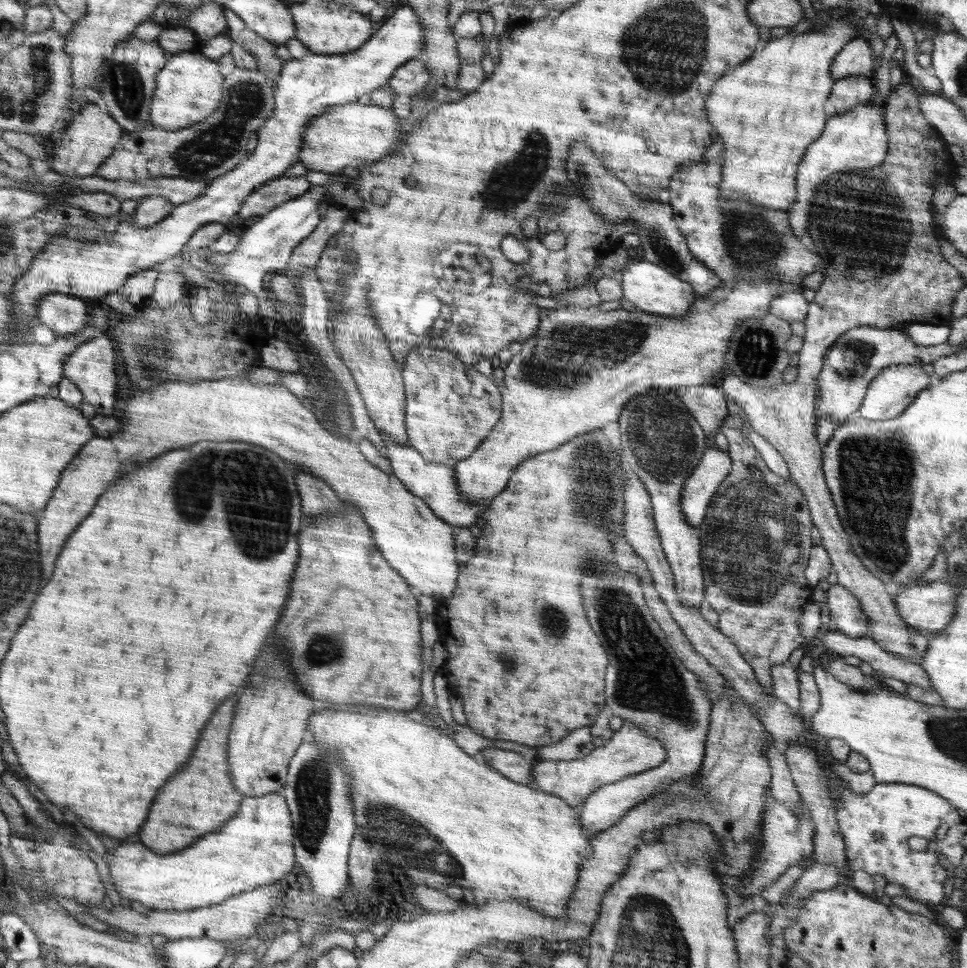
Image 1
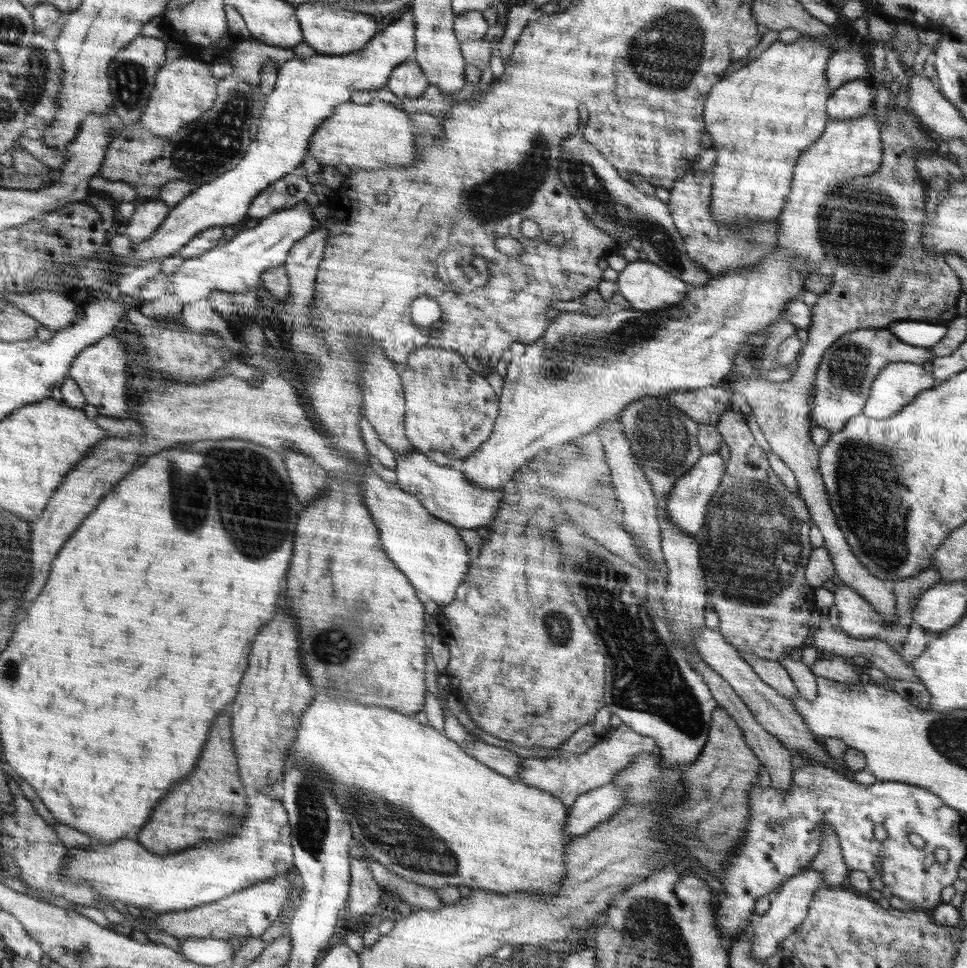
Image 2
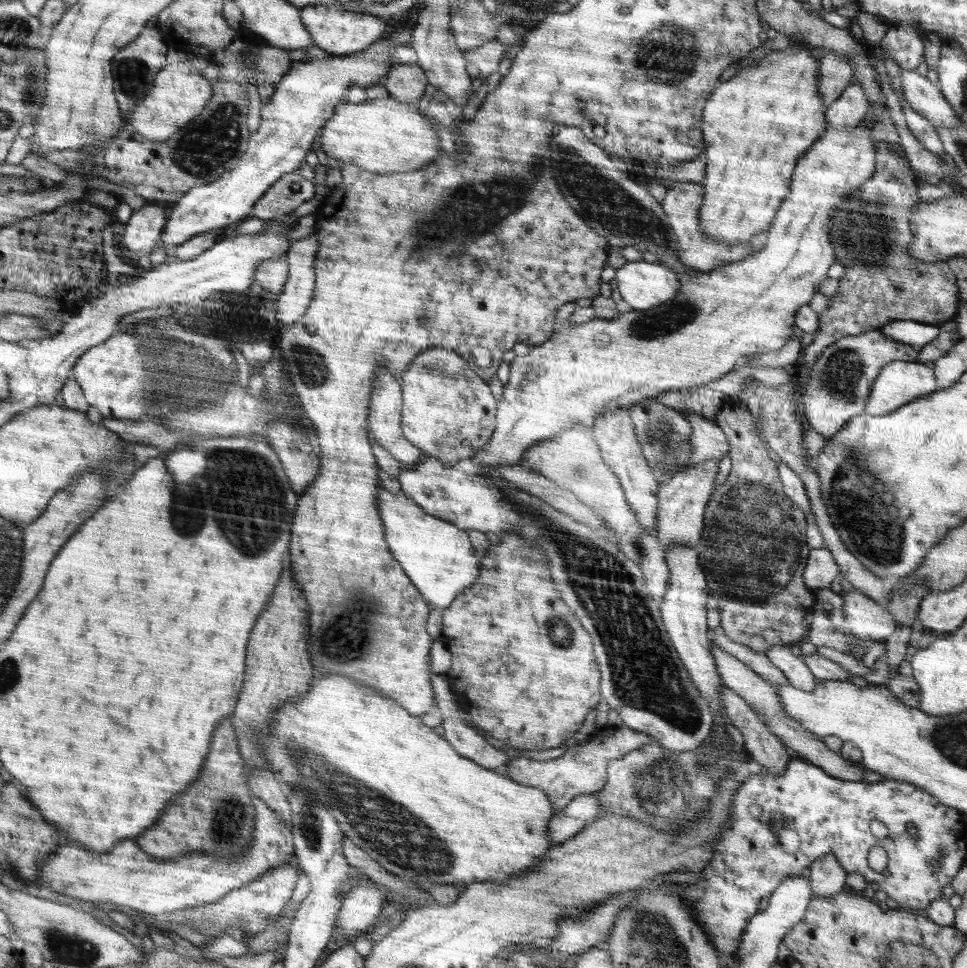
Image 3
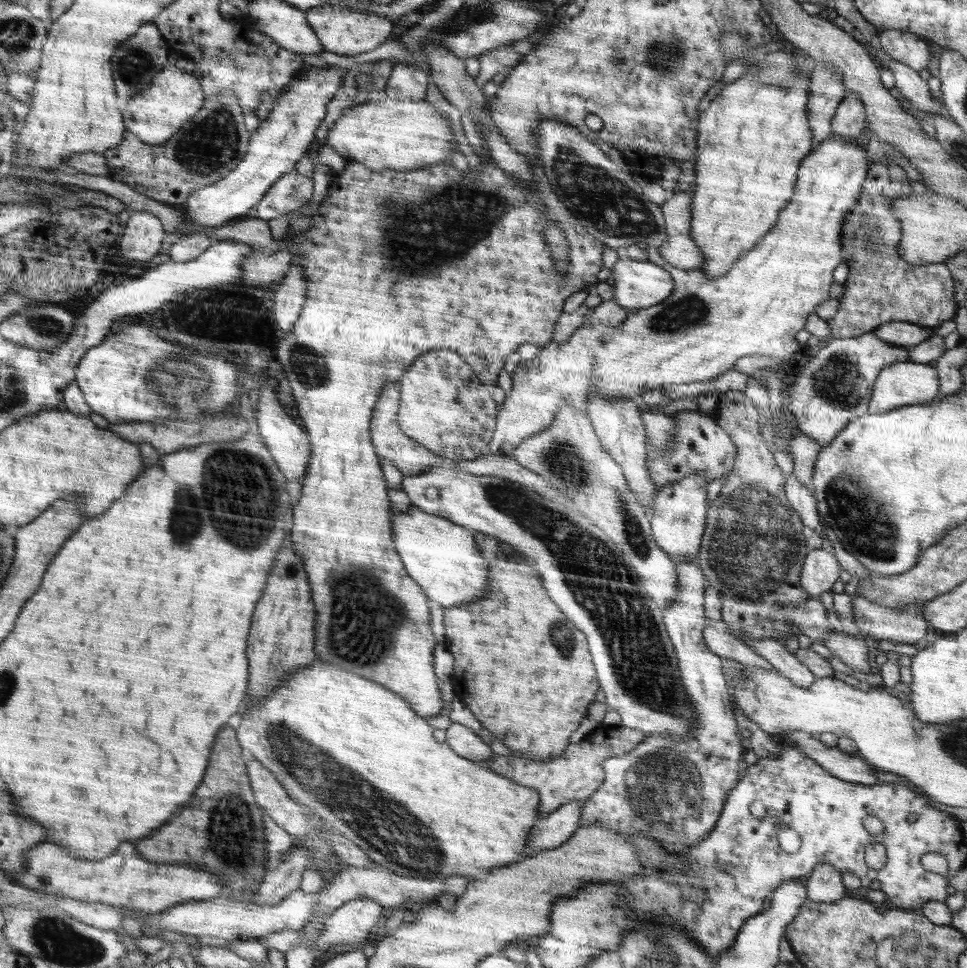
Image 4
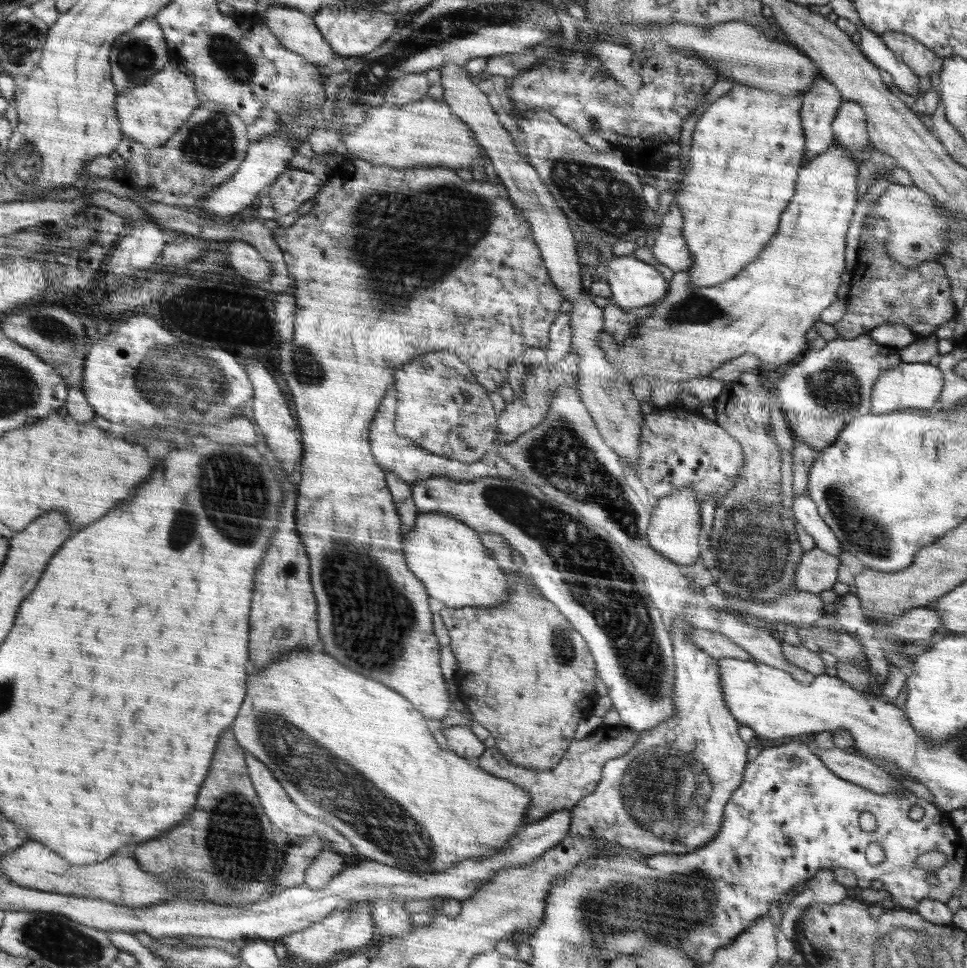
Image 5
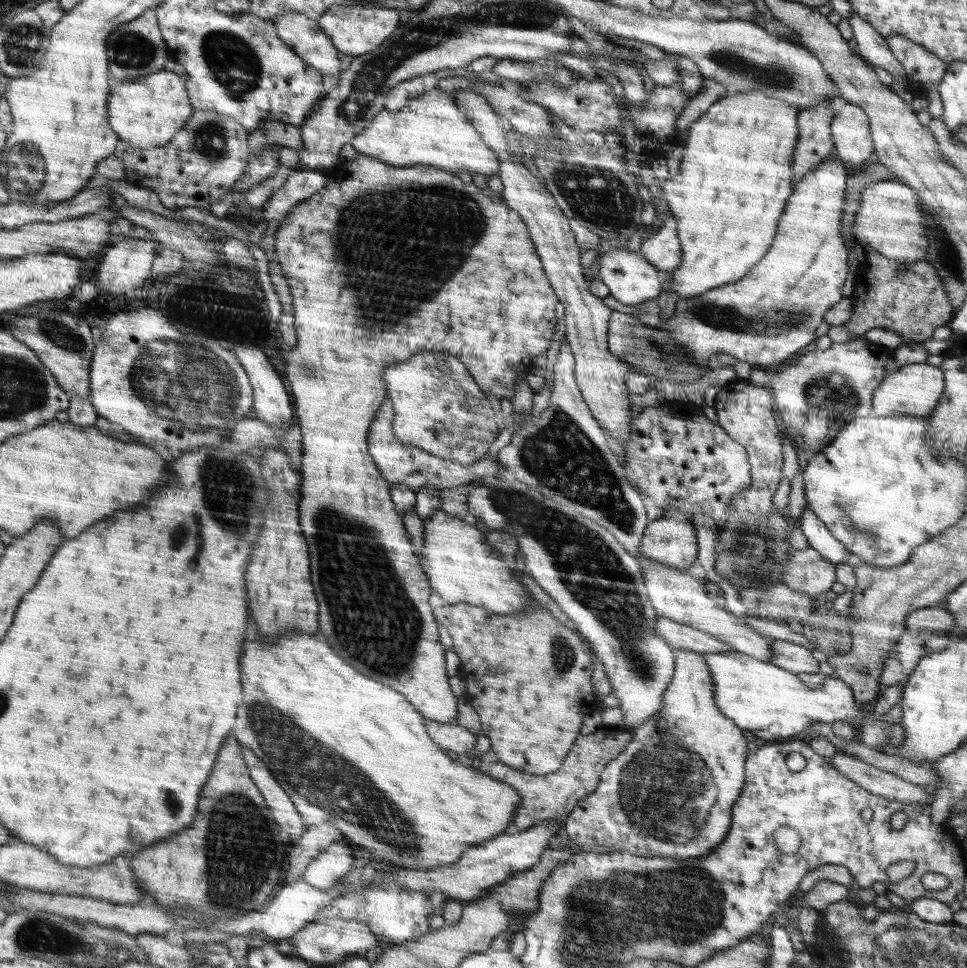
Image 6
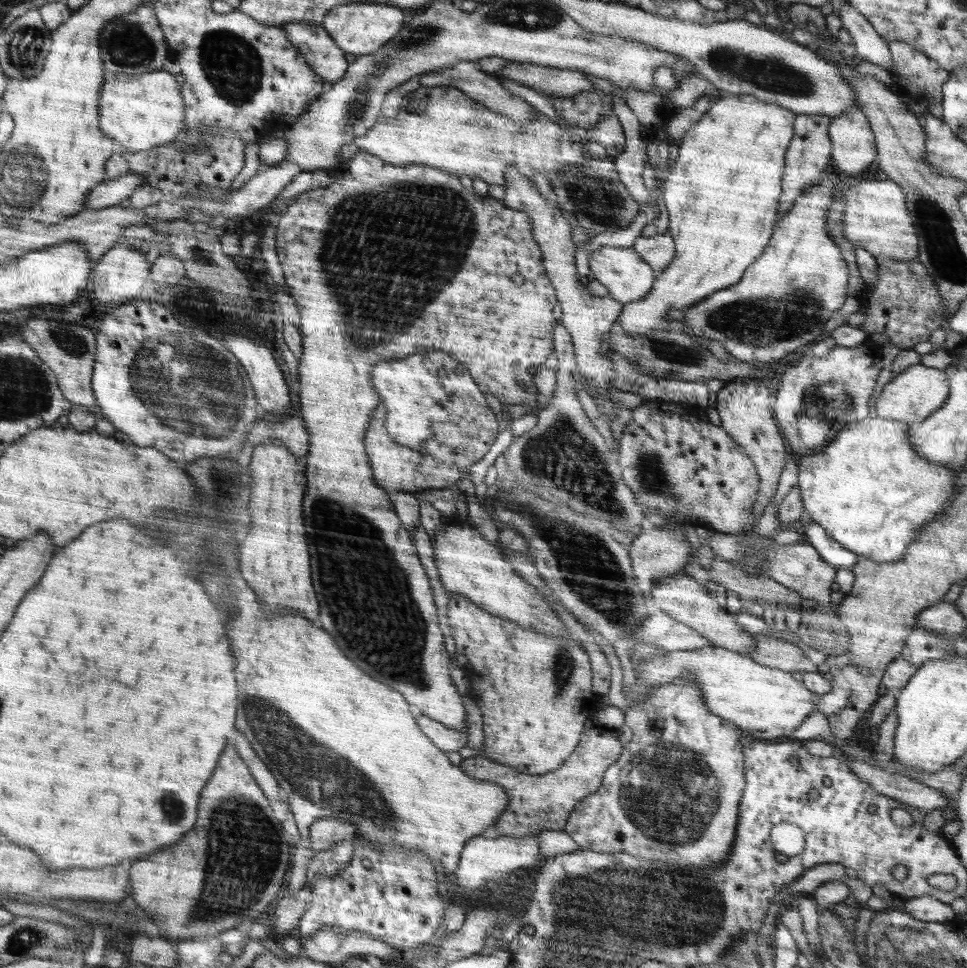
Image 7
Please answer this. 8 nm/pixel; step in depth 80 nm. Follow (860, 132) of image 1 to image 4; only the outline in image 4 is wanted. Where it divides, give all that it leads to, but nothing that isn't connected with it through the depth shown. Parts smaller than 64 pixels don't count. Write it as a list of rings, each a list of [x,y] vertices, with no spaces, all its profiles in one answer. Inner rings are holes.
[[[835,134],[829,136],[801,160],[794,194],[780,209],[768,236],[763,236],[754,250],[740,257],[724,276],[711,279],[700,269],[687,271],[668,266],[675,288],[662,303],[630,312],[618,326],[582,325],[566,344],[544,345],[538,357],[520,362],[511,375],[512,389],[505,394],[499,410],[498,426],[488,454],[512,456],[523,440],[551,427],[563,404],[571,404],[587,415],[589,394],[599,394],[608,400],[619,396],[633,398],[647,388],[658,389],[665,384],[710,381],[748,354],[792,358],[794,352],[801,351],[798,348],[804,348],[796,341],[796,333],[804,328],[806,317],[816,313],[818,304],[830,298],[830,285],[835,282],[832,273],[844,259],[842,223],[850,209],[858,204],[862,185],[869,174],[868,160],[868,151],[858,143]]]

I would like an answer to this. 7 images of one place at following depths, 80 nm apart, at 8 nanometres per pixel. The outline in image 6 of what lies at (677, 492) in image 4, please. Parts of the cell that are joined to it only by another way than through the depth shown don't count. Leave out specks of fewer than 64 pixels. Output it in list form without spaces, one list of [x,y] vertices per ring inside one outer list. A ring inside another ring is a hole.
[[[666,507],[663,516],[651,522],[640,541],[640,554],[652,562],[688,570],[696,560],[696,532],[678,507]]]

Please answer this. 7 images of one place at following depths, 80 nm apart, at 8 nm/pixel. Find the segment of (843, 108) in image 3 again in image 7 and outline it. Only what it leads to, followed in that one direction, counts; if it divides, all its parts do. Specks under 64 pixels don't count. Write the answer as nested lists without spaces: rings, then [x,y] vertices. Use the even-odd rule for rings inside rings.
[[[852,109],[831,118],[828,136],[832,141],[832,164],[839,168],[838,170],[843,178],[853,177],[859,179],[862,172],[868,170],[870,164],[877,160],[874,133],[872,133],[865,112],[862,109]]]

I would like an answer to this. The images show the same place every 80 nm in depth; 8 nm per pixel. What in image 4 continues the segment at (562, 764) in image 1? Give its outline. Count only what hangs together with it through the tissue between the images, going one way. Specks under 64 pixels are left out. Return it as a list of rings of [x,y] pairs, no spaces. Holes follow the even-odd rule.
[[[622,726],[622,730],[616,734],[616,738],[606,737],[604,742],[600,742],[600,744],[583,739],[579,743],[572,743],[558,759],[536,762],[522,756],[512,756],[512,754],[504,756],[493,753],[493,756],[485,760],[484,764],[486,768],[492,769],[500,776],[508,777],[525,787],[536,789],[536,792],[539,792],[541,796],[539,816],[544,817],[551,812],[558,811],[560,807],[573,800],[590,799],[599,790],[605,779],[604,762],[615,756],[627,755],[638,747],[645,737],[645,732]]]

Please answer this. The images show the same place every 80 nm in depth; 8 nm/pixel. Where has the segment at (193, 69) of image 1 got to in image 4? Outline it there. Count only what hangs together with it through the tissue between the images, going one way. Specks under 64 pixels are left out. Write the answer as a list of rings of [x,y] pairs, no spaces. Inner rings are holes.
[[[169,65],[155,78],[156,80],[152,80],[150,84],[152,88],[146,89],[136,98],[128,99],[120,106],[126,132],[132,132],[148,145],[166,144],[184,126],[185,122],[200,112],[207,100],[203,88],[200,88],[200,80],[196,80],[194,76],[186,74],[180,68]]]

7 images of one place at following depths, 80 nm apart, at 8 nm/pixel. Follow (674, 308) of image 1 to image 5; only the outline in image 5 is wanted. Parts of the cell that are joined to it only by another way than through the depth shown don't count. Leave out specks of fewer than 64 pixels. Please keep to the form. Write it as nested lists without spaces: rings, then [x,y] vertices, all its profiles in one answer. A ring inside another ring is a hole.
[[[614,255],[607,267],[612,302],[623,309],[656,304],[668,290],[660,271],[634,255]]]

